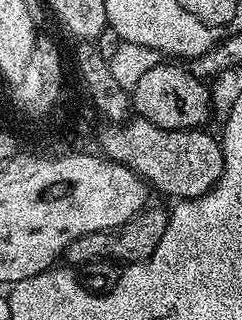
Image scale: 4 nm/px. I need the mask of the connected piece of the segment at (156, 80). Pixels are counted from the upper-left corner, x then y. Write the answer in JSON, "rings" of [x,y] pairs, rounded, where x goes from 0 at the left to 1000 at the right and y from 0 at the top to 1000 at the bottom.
{"rings":[[[653,197],[558,259],[541,284],[541,341],[554,356],[678,403],[826,403],[872,366],[868,269],[748,197]]]}

